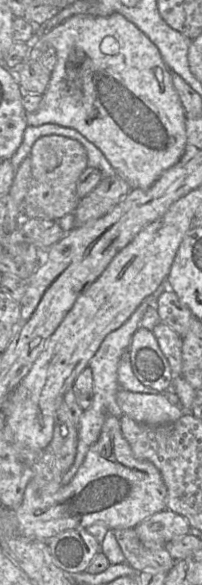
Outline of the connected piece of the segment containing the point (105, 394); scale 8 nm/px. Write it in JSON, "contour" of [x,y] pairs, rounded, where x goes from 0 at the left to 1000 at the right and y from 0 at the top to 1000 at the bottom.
{"contour":[[[822,479],[688,521],[653,540],[604,557],[545,568],[520,576],[490,597],[441,617],[436,629],[450,631],[460,643],[460,679],[441,694],[396,711],[386,723],[386,757],[376,783],[342,803],[317,805],[302,822],[307,826],[327,826],[356,817],[386,798],[401,795],[446,762],[480,754],[520,715],[530,711],[564,711],[589,716],[604,709],[614,709],[579,687],[579,670],[589,667],[579,651],[584,626],[604,607],[609,610],[634,610],[619,600],[649,583],[658,571],[688,559],[698,559],[693,550],[723,530],[743,523],[767,523],[782,506],[812,494],[837,494]]]}

